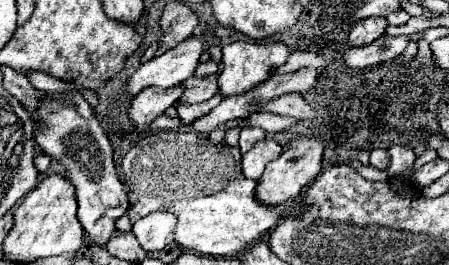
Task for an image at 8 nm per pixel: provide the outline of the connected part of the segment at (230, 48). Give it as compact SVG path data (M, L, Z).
M232 42L222 48L222 54L224 54L222 56L224 70L218 74L218 90L222 98L228 98L228 96L244 94L256 88L258 84L262 84L268 76L274 74L278 66L286 64L292 50L284 46L282 42L260 42L260 44L258 42Z

